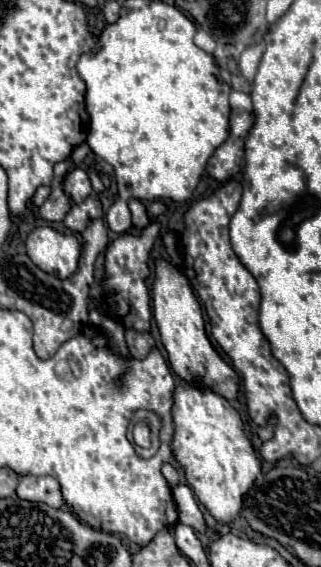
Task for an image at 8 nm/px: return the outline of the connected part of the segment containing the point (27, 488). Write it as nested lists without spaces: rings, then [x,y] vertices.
[[[22,475],[20,483],[16,487],[16,495],[26,501],[38,501],[46,503],[50,507],[62,507],[62,495],[60,485],[54,481],[54,477],[38,477],[38,475]]]

